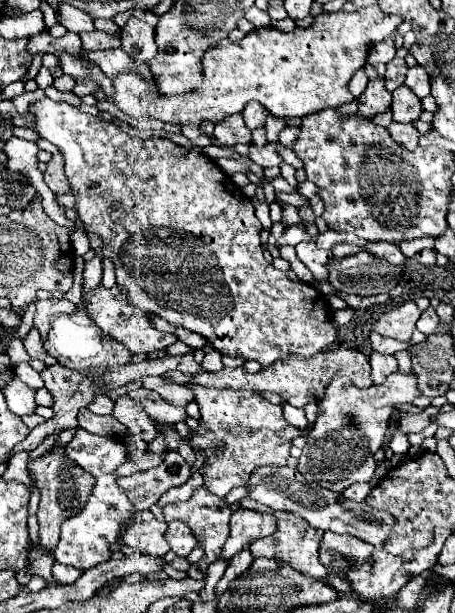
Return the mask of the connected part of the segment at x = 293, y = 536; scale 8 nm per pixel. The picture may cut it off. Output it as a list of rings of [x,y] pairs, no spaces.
[[[276,511],[278,515],[278,529],[274,531],[274,535],[268,535],[268,537],[262,537],[262,539],[256,539],[252,545],[250,545],[250,551],[252,551],[252,557],[258,559],[258,557],[268,557],[268,559],[280,559],[280,561],[288,561],[294,569],[306,573],[306,575],[312,575],[312,577],[326,577],[326,575],[334,575],[338,571],[346,571],[350,565],[344,561],[344,559],[336,559],[334,561],[334,567],[322,567],[318,555],[320,555],[320,541],[322,541],[322,535],[324,531],[318,531],[318,529],[312,529],[302,517],[298,515],[290,515],[286,511]]]

